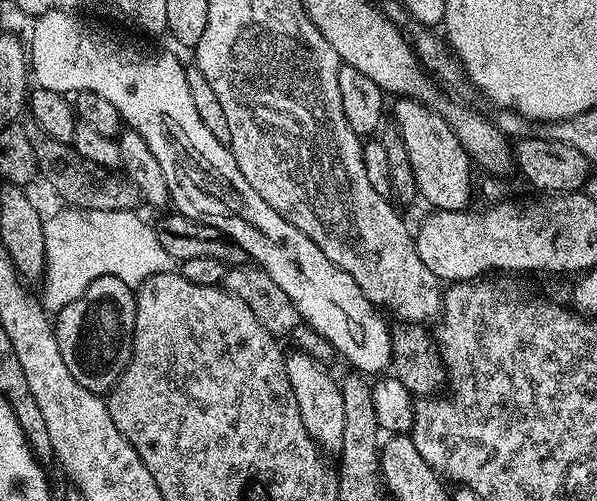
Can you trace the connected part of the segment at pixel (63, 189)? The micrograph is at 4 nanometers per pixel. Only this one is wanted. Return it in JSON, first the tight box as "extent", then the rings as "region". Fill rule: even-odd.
{"extent":[25,123,138,211],"region":[[[27,123],[25,130],[36,154],[41,179],[46,179],[54,187],[55,194],[66,200],[62,202],[69,207],[88,211],[128,211],[138,208],[138,187],[130,181],[129,176],[115,174],[109,168],[96,166],[96,162],[88,162],[73,146],[52,138],[39,124]]]}

